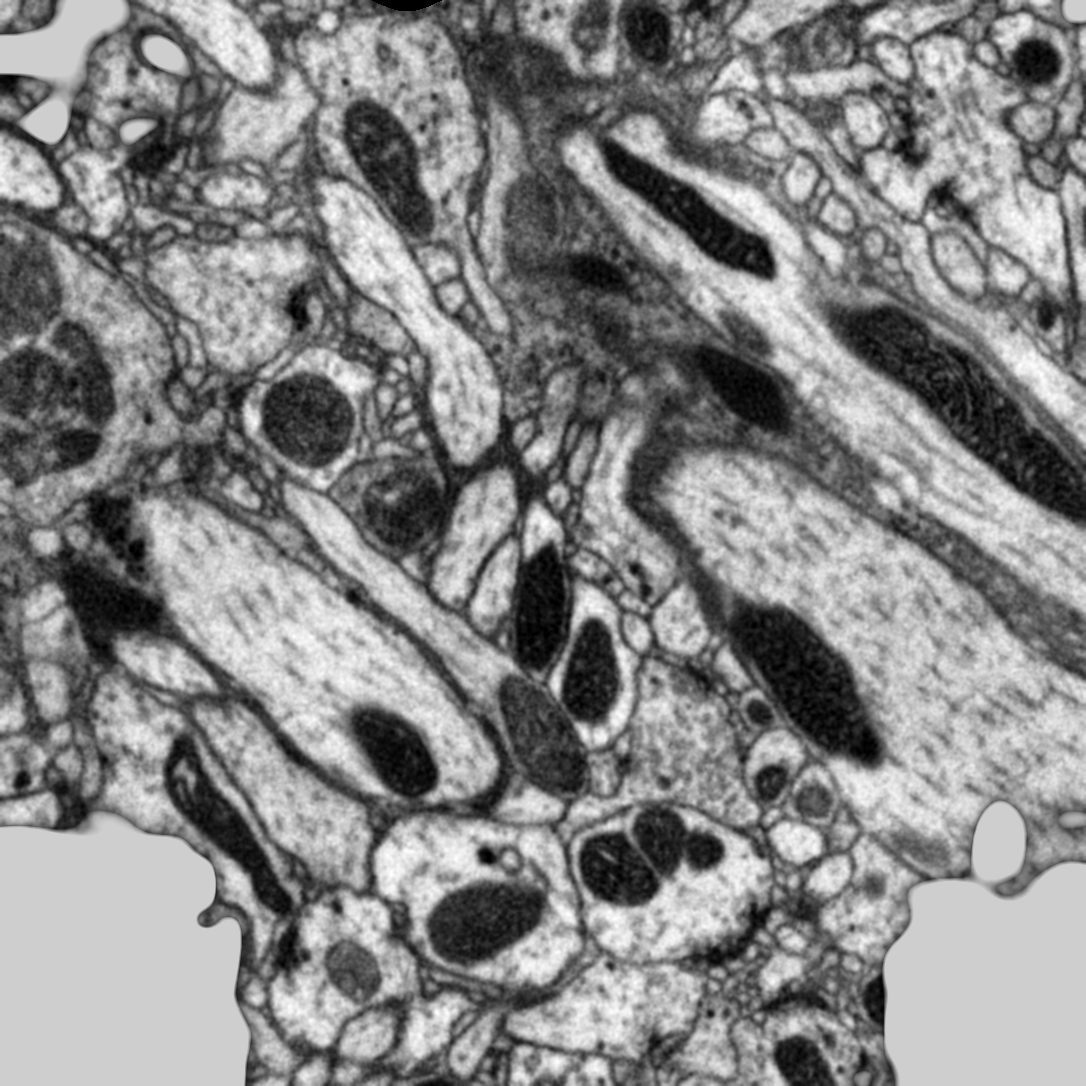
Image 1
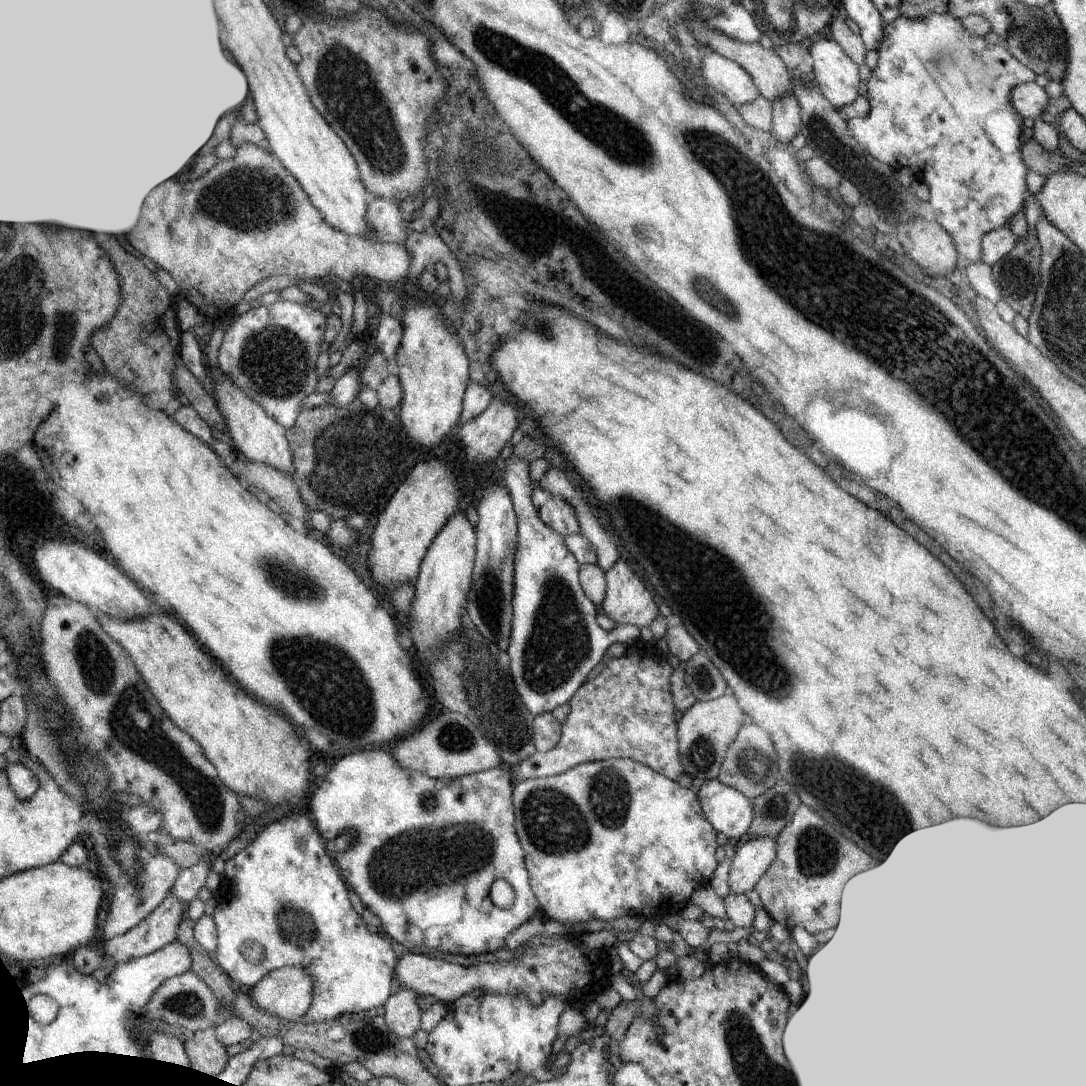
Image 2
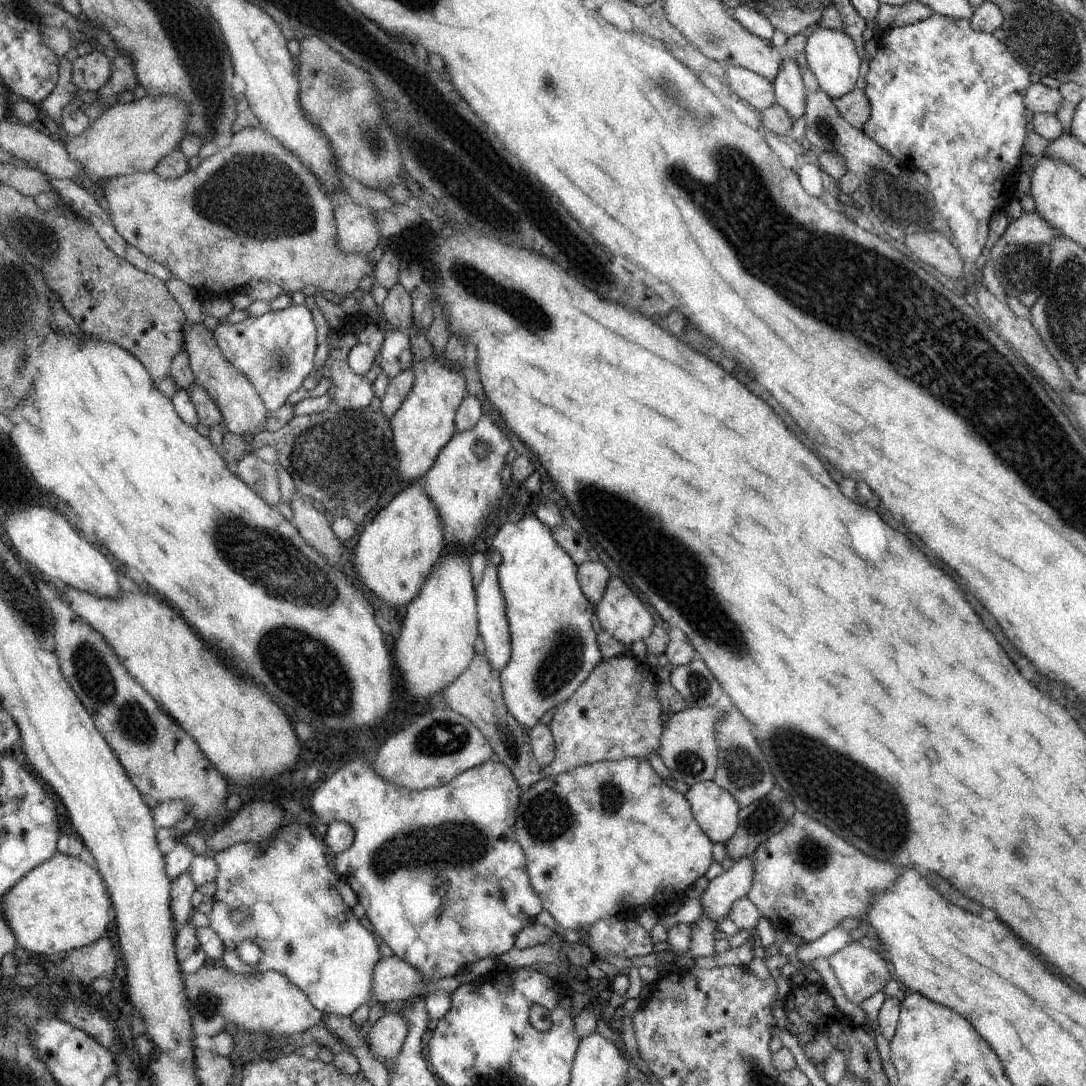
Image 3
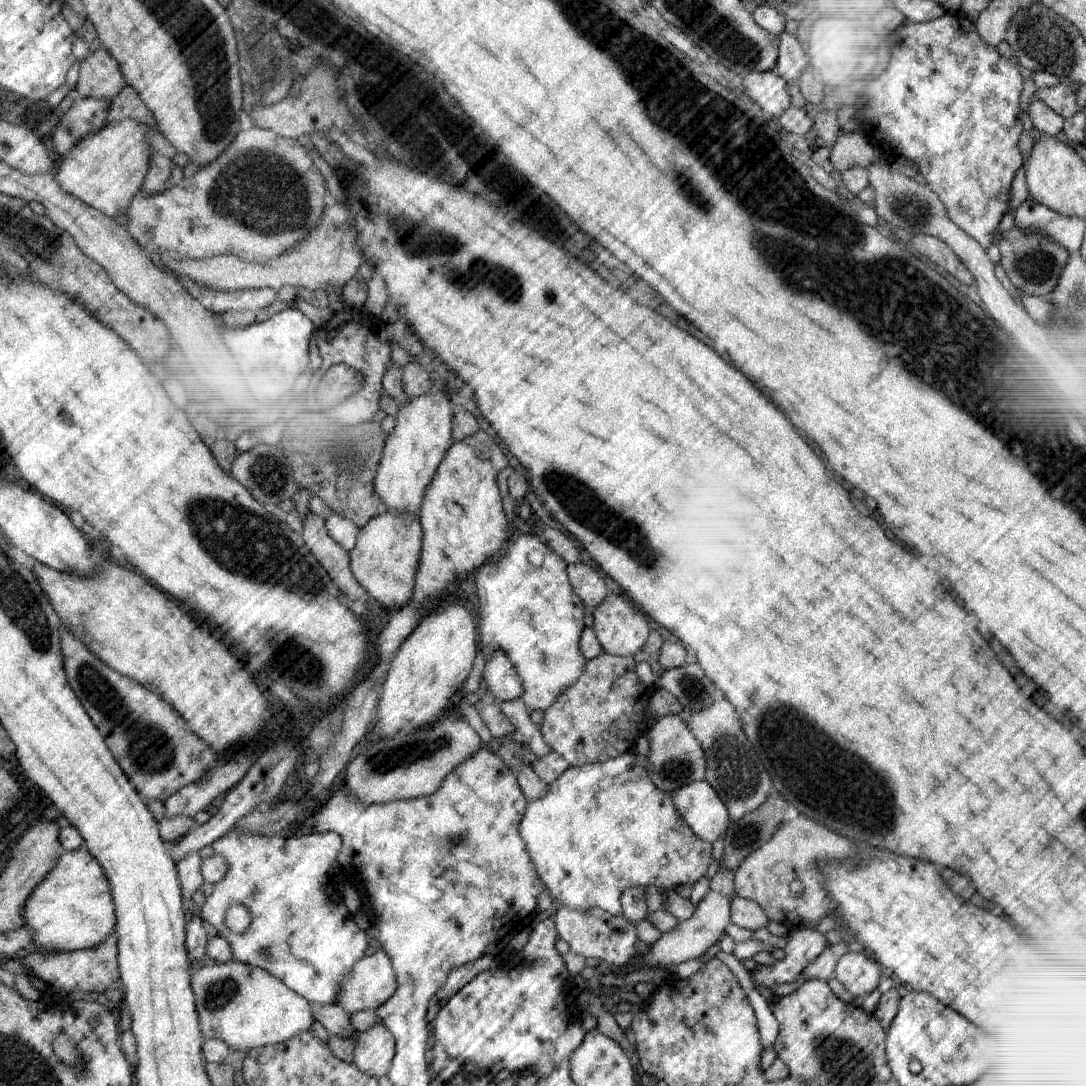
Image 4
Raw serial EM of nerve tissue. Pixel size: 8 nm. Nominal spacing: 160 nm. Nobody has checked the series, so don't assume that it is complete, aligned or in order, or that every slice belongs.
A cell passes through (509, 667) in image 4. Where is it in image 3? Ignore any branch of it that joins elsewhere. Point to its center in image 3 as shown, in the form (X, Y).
(493, 630)

